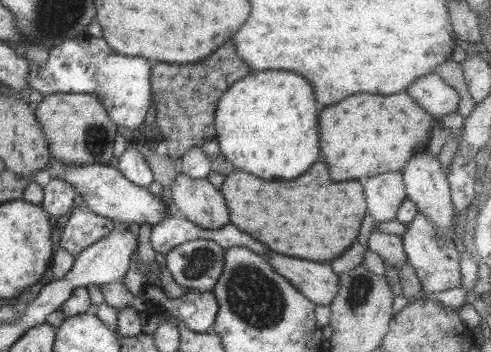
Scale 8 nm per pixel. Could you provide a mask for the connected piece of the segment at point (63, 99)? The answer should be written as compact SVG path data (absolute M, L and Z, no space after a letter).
M54 92L45 95L36 105L36 121L46 138L50 155L63 164L108 165L116 127L102 104L91 95Z

